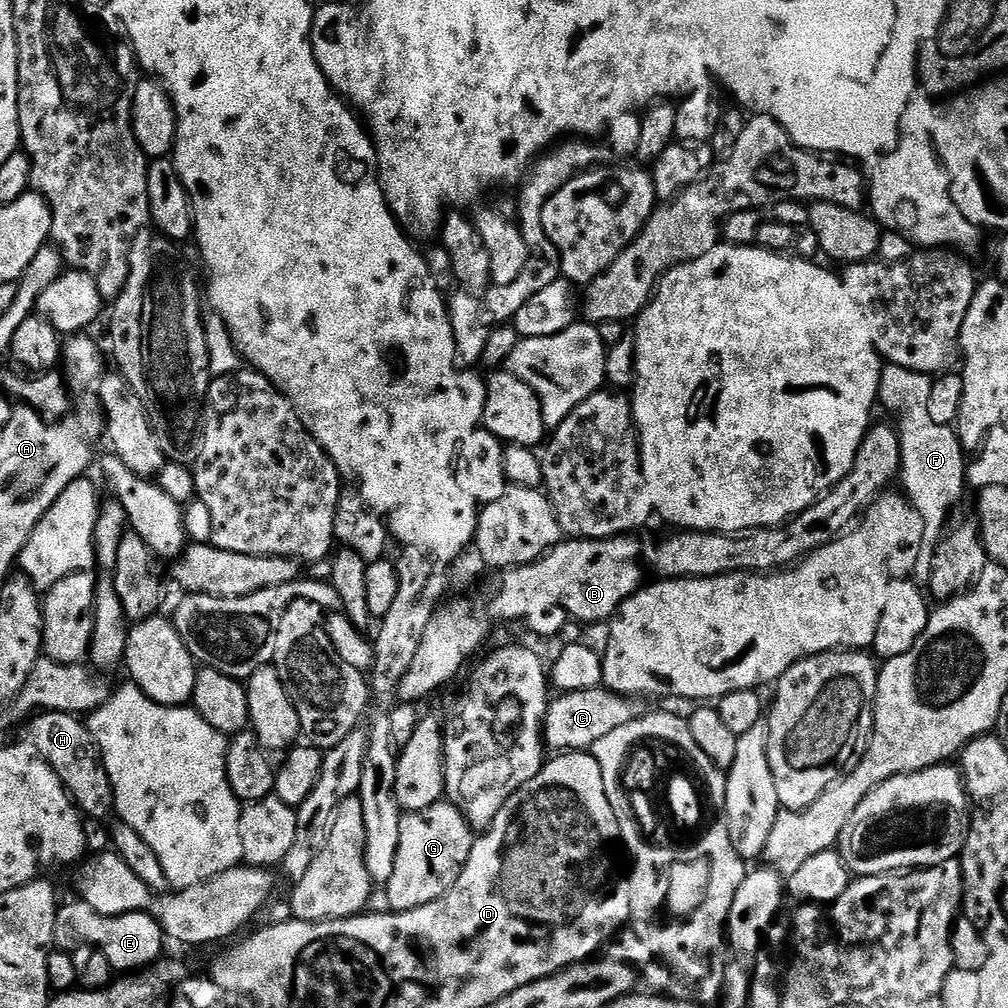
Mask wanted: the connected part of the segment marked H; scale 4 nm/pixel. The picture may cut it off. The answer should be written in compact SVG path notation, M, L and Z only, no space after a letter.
M45 712L33 715L27 721L28 724L28 740L32 743L31 751L40 759L45 760L54 770L54 774L58 774L60 781L64 783L65 788L74 797L74 803L81 813L89 821L104 820L108 815L113 815L114 801L112 799L112 783L104 769L104 761L100 759L100 749L96 746L88 725L79 715L71 712Z

